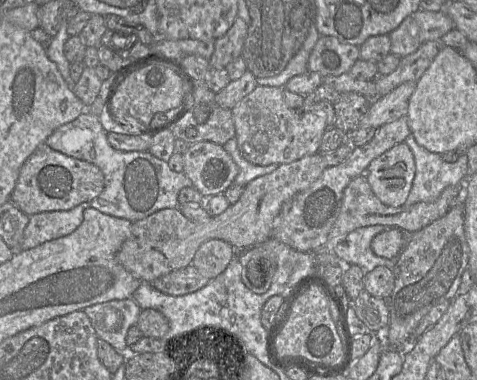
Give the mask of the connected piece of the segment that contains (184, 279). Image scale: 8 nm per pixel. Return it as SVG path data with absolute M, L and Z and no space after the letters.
M190 264L157 277L151 282L151 285L162 293L181 296L201 289L208 282L209 279Z

